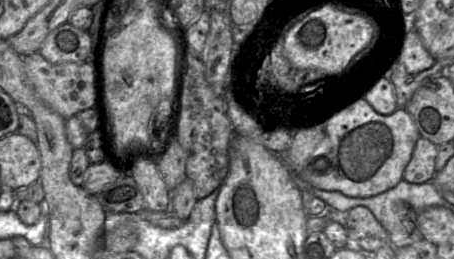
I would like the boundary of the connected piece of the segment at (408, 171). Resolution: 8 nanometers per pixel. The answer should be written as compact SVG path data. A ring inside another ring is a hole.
M420 136L413 150L411 160L405 168L403 180L414 184L432 181L437 173L435 168L437 155L438 146Z

